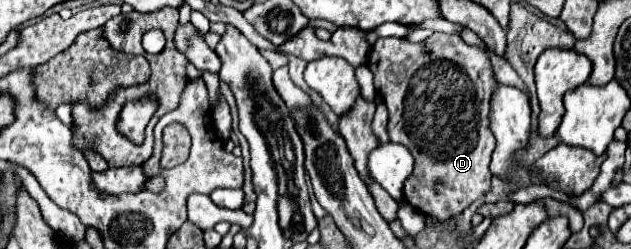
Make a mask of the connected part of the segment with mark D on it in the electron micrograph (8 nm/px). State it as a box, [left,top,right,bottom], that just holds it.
[367,33,495,221]

